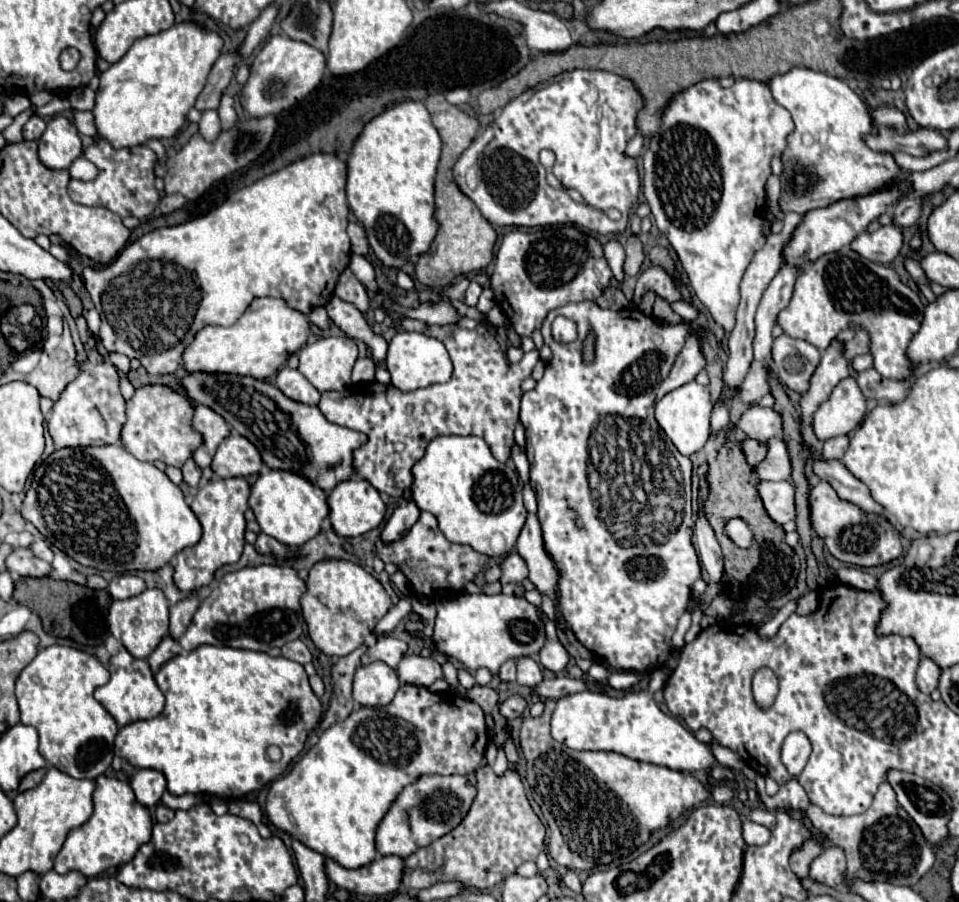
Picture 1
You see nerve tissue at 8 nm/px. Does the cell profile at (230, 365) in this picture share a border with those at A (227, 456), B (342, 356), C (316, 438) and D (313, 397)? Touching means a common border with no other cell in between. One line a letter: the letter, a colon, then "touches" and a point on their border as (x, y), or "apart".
A: apart
B: touches (302, 346)
C: touches (209, 372)
D: touches (278, 370)

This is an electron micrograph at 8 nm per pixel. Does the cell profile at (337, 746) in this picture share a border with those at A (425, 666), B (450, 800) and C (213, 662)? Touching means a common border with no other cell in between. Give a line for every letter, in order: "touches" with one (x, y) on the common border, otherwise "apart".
A: touches (414, 685)
B: touches (400, 792)
C: touches (275, 779)

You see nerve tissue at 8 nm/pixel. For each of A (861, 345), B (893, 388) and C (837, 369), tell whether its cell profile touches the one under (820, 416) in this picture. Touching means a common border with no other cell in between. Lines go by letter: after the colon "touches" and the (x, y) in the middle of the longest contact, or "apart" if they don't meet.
A: apart
B: touches (859, 387)
C: touches (827, 397)

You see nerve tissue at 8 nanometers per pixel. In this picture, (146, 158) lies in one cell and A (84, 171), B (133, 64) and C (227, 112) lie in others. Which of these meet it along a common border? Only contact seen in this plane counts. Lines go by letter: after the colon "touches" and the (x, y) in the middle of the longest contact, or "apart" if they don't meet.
A: touches (94, 178)
B: touches (118, 148)
C: apart

